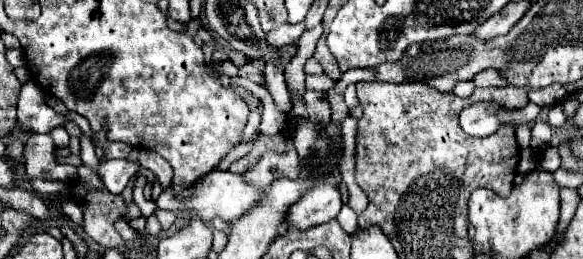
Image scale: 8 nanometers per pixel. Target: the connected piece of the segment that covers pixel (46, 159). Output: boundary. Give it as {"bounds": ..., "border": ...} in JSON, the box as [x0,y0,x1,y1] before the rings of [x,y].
{"bounds":[25,135,77,181],"border":[[[29,135],[25,145],[25,179],[49,177],[51,181],[69,181],[77,175],[77,167],[61,167],[53,157],[53,141],[49,135]]]}

